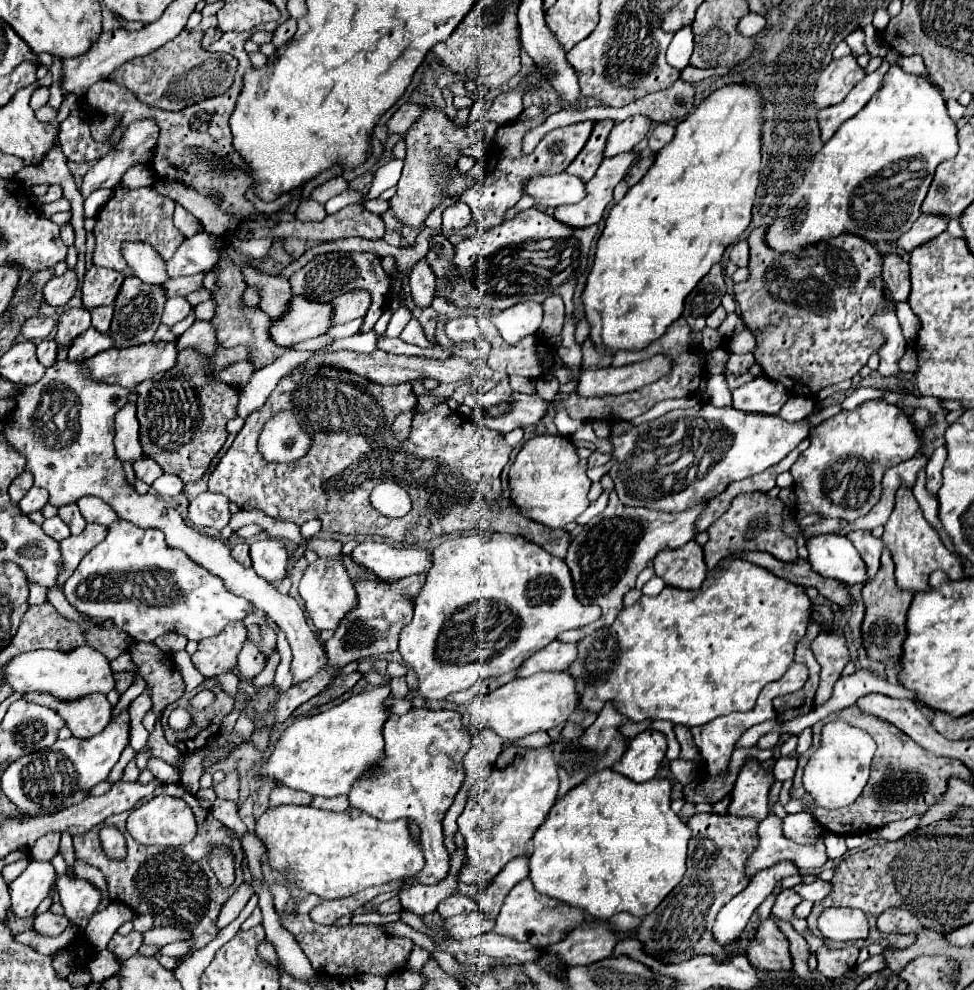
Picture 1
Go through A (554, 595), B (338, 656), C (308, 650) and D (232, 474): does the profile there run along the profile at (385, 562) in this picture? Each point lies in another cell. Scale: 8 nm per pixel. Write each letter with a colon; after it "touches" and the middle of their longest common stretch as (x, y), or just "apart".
A: touches (432, 561)
B: touches (393, 580)
C: apart
D: touches (403, 545)

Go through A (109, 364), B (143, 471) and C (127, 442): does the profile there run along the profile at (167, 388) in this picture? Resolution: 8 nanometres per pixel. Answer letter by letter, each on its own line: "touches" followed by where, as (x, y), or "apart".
A: touches (158, 374)
B: touches (155, 461)
C: touches (138, 429)

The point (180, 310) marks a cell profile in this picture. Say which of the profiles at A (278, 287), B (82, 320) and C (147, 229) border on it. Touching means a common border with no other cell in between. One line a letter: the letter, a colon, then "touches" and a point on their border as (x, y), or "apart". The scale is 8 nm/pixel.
A: apart
B: apart
C: apart

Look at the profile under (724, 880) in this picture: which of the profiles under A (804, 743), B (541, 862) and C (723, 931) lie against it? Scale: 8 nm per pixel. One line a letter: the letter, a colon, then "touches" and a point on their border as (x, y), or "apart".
A: apart
B: touches (682, 877)
C: touches (720, 911)

